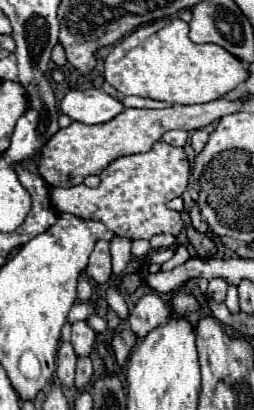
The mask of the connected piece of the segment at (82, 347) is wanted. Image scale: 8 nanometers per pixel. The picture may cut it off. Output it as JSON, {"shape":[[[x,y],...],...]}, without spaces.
{"shape":[[[85,321],[73,323],[71,325],[71,345],[79,357],[89,355],[95,345],[95,331]]]}

